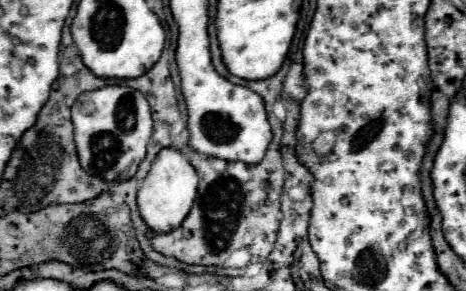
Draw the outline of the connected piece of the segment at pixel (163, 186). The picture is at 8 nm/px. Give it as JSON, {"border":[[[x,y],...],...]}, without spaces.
{"border":[[[163,149],[155,157],[149,175],[145,177],[139,193],[137,193],[137,205],[141,219],[153,233],[169,233],[181,227],[183,219],[191,211],[191,205],[197,195],[197,171],[191,167],[191,163],[175,149]]]}

